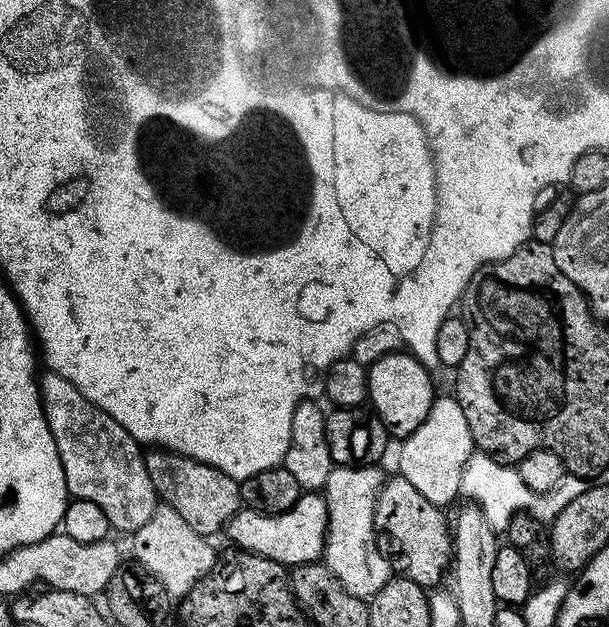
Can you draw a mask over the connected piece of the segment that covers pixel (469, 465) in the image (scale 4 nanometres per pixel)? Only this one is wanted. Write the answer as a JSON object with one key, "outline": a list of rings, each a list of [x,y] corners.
{"outline":[[[483,451],[473,452],[472,458],[466,463],[460,492],[469,502],[478,505],[485,513],[485,519],[489,521],[489,526],[495,531],[507,530],[510,519],[517,513],[528,513],[534,519],[550,523],[570,503],[570,499],[582,495],[586,488],[586,481],[583,477],[573,477],[565,475],[562,483],[557,489],[550,493],[535,493],[522,483],[519,472],[511,464],[497,461],[495,457]]]}

